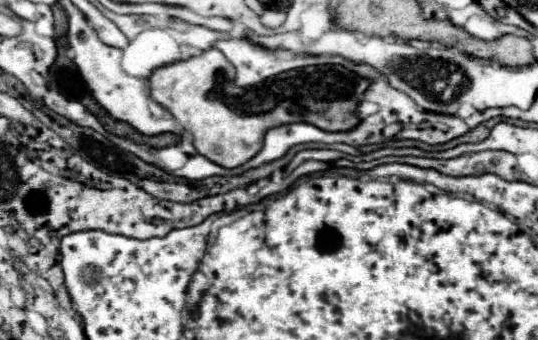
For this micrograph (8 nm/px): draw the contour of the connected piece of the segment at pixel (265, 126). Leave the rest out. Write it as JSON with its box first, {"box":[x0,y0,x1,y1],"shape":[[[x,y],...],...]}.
{"box":[149,49,371,167],"shape":[[[209,49],[203,51],[197,57],[189,57],[185,61],[177,61],[171,65],[163,65],[153,71],[149,77],[151,83],[151,97],[161,103],[177,121],[182,136],[188,134],[190,137],[182,139],[195,145],[195,149],[211,159],[213,163],[221,167],[237,167],[251,157],[255,157],[261,151],[261,141],[265,133],[277,125],[287,125],[287,123],[311,123],[323,131],[351,131],[359,125],[357,117],[357,105],[361,103],[363,93],[371,85],[369,79],[355,75],[353,71],[345,69],[343,65],[309,65],[301,69],[291,69],[289,73],[279,73],[277,77],[271,77],[263,81],[257,87],[249,89],[239,89],[233,85],[235,79],[235,69],[233,65],[225,59],[225,55],[219,49]]]}

